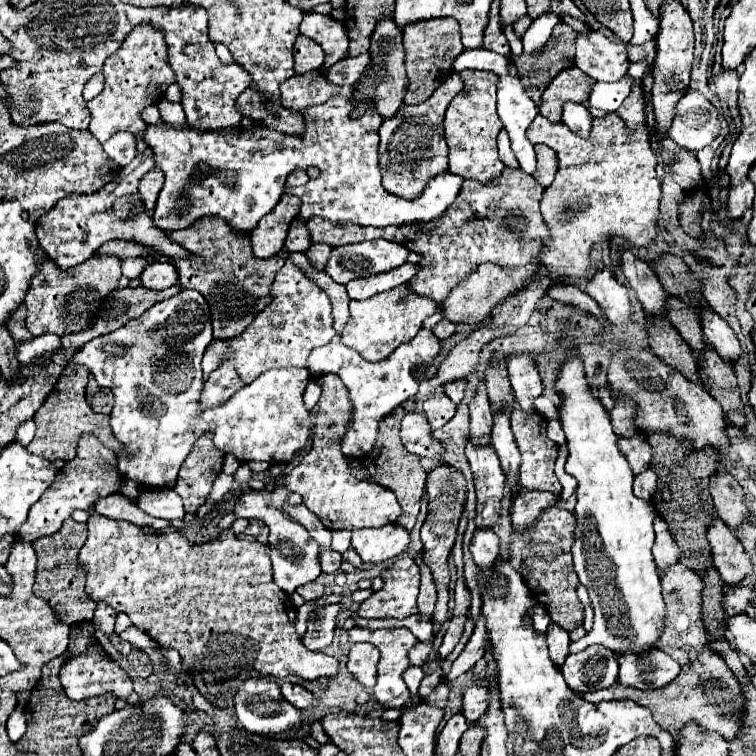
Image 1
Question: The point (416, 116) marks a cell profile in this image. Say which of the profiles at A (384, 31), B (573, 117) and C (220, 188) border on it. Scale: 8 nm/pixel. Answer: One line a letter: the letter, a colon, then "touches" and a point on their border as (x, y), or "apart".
A: touches (395, 113)
B: apart
C: touches (380, 174)

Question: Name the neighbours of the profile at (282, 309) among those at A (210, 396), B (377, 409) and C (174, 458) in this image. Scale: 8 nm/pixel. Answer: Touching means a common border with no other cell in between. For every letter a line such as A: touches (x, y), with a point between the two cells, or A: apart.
A: touches (233, 363)
B: touches (316, 347)
C: touches (277, 368)

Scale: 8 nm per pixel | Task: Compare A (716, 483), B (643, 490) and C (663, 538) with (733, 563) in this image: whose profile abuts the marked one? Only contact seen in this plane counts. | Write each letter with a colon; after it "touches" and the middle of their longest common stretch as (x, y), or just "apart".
A: touches (726, 525)
B: apart
C: apart

